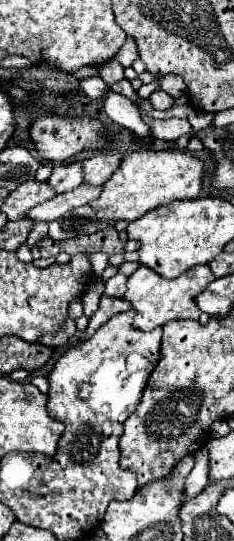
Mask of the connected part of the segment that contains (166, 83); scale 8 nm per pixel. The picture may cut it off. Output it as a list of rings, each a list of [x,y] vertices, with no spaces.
[[[163,77],[163,79],[159,79],[159,85],[161,85],[161,89],[163,89],[165,93],[169,93],[173,99],[179,99],[179,97],[187,91],[183,79],[179,79],[179,77]]]

